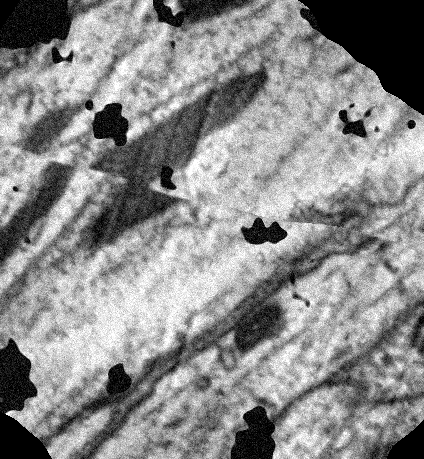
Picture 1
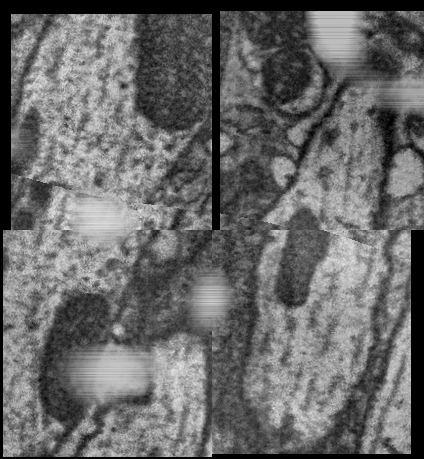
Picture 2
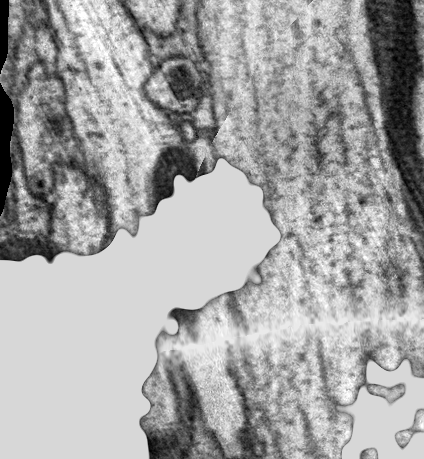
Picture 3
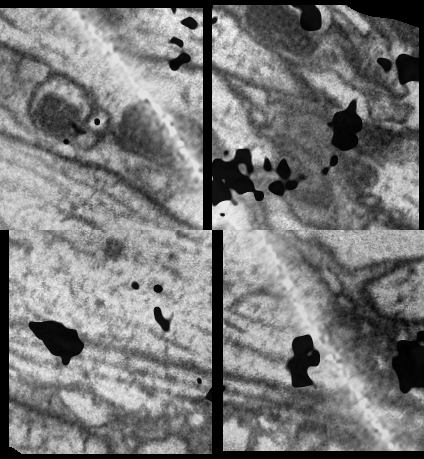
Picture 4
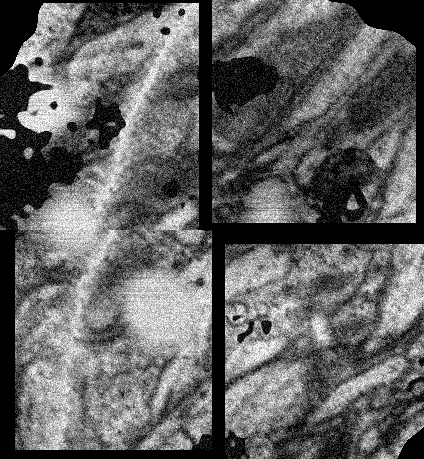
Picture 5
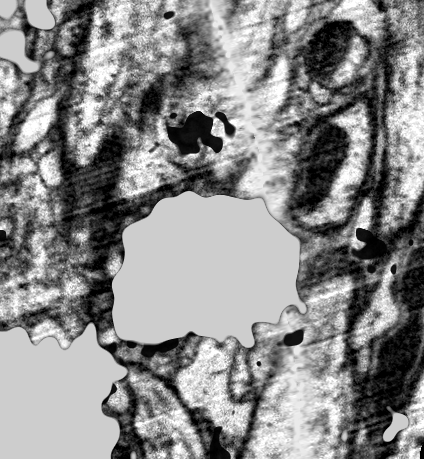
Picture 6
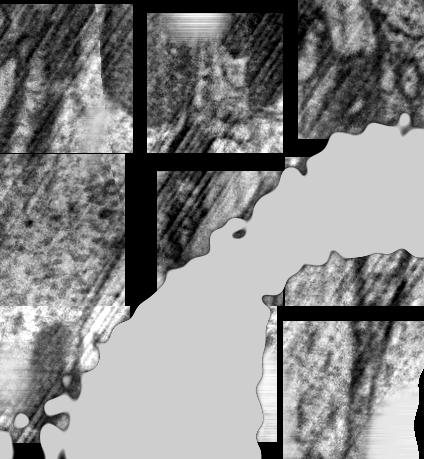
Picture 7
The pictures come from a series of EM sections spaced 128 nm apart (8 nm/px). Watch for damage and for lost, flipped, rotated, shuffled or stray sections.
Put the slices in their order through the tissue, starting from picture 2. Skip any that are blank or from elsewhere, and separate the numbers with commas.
2, 7, 5, 6, 4, 3, 1

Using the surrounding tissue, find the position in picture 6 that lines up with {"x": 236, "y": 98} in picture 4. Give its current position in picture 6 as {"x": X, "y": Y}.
{"x": 348, "y": 241}

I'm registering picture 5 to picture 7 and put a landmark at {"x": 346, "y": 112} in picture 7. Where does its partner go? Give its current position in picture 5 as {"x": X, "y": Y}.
{"x": 381, "y": 291}

